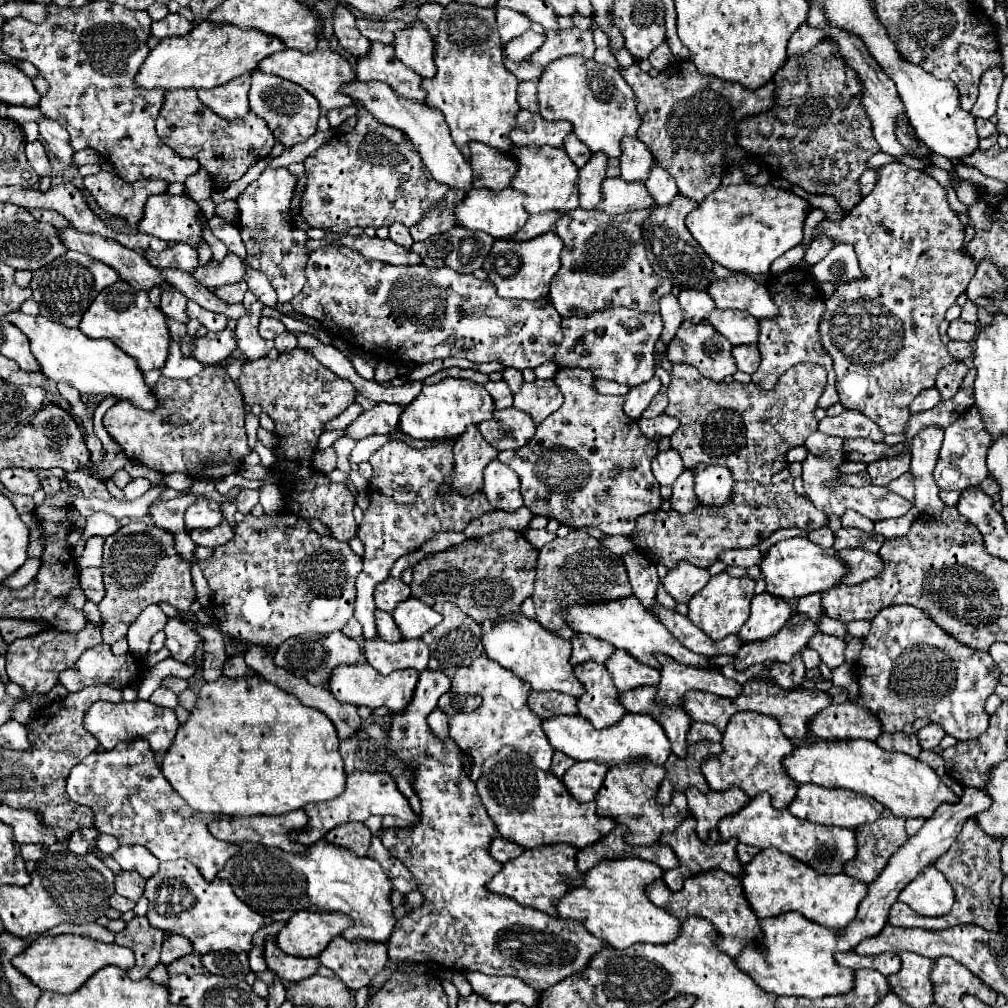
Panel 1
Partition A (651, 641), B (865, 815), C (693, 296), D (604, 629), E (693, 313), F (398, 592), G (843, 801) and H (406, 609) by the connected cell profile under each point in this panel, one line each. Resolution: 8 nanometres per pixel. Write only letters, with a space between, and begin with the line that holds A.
A D
B G
C E
F
H

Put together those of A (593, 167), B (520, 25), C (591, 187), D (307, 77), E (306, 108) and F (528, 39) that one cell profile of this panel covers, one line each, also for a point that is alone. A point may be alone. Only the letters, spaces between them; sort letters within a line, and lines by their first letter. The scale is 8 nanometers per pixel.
A C
B
D
E
F

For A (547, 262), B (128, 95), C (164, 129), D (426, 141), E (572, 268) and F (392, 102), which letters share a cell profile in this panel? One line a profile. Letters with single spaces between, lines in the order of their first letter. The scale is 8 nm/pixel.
A
B
C
D F
E

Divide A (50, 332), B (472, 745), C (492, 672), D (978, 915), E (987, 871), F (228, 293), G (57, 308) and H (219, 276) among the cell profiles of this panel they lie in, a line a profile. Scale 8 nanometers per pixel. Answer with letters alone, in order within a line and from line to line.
A
B C
D E
F
G
H

